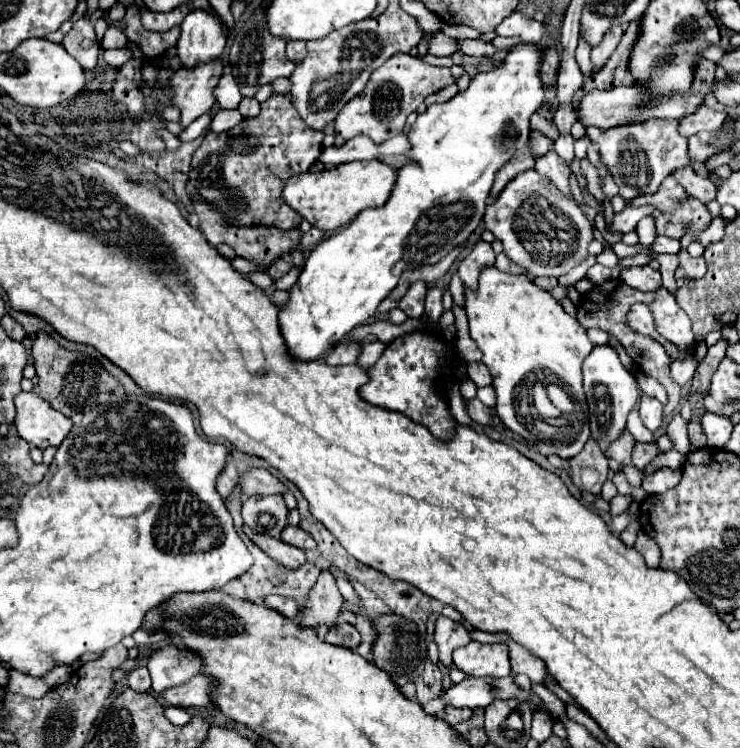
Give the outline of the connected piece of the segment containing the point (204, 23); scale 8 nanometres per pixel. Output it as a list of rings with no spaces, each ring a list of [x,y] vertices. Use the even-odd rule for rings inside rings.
[[[195,10],[187,14],[181,24],[181,36],[177,40],[177,56],[181,68],[191,70],[201,62],[217,60],[223,54],[227,32],[217,14]]]

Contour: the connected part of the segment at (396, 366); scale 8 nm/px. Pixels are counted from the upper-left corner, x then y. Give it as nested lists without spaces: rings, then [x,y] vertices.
[[[413,330],[387,344],[383,356],[367,370],[369,382],[361,386],[359,396],[369,404],[409,416],[411,420],[427,426],[439,440],[451,440],[455,436],[457,420],[449,410],[451,406],[447,396],[437,384],[449,378],[461,380],[457,378],[459,366],[453,364],[461,364],[461,356],[451,340],[429,330]]]

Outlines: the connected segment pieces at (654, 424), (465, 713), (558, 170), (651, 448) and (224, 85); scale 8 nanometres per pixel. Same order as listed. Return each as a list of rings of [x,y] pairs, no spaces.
[[[643,394],[641,406],[639,406],[639,414],[641,414],[643,424],[651,432],[655,432],[661,426],[661,422],[663,422],[663,404],[657,398],[651,398],[651,396]]]
[[[445,706],[443,708],[443,712],[441,714],[437,714],[441,720],[445,720],[449,726],[455,726],[455,724],[459,724],[459,722],[463,722],[463,720],[467,720],[467,718],[471,718],[471,710],[467,710],[467,708],[455,708],[455,706]]]
[[[553,148],[547,154],[535,158],[535,170],[539,170],[541,176],[549,178],[563,194],[571,194],[571,188],[567,182],[571,170],[569,170],[567,162]]]
[[[637,442],[635,448],[633,448],[633,464],[643,470],[655,456],[657,456],[657,446],[655,444],[643,444],[643,442]]]
[[[223,74],[217,88],[215,88],[215,100],[221,108],[237,108],[241,102],[241,92],[239,86],[235,84],[235,80],[231,78],[231,74]]]

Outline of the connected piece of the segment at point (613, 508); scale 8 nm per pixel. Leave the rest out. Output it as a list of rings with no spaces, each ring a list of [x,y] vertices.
[[[617,494],[617,496],[615,496],[611,502],[609,502],[609,512],[611,512],[611,516],[617,516],[617,514],[623,514],[627,506],[629,506],[629,500],[627,500],[627,496],[621,496],[621,494]]]

